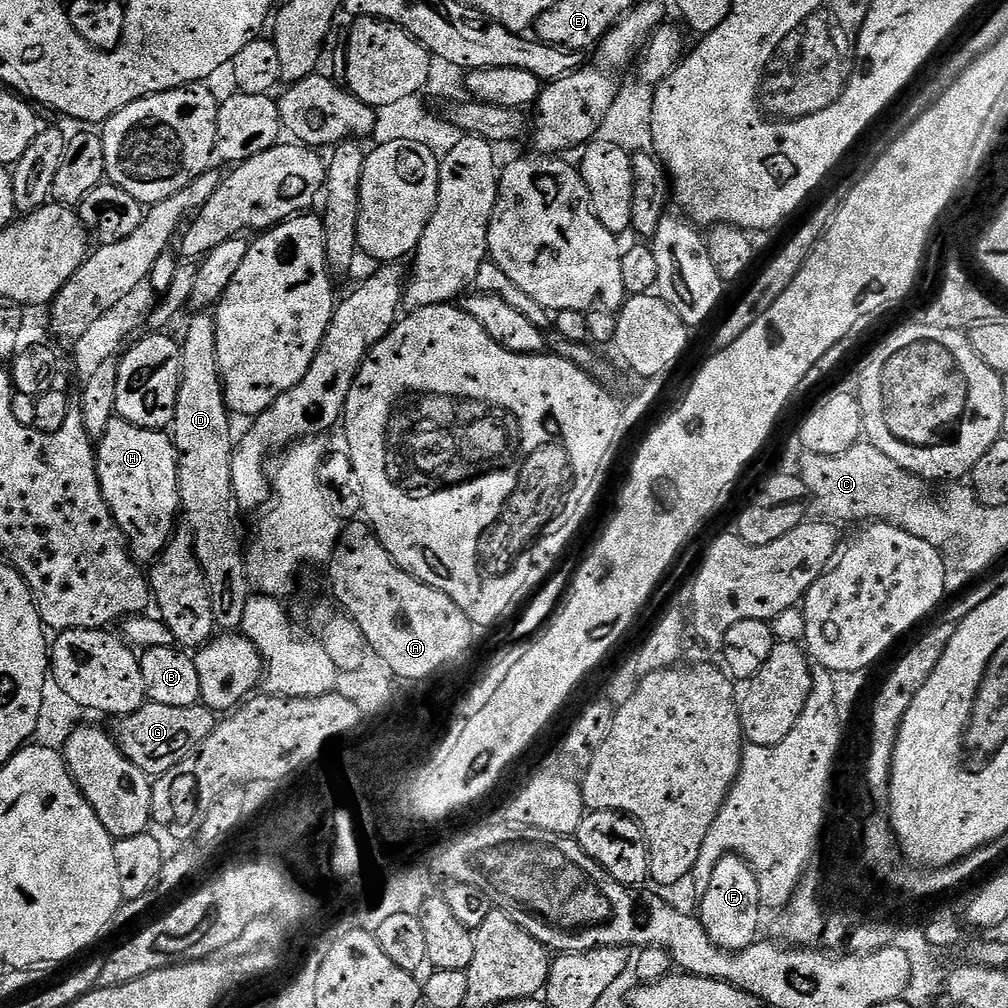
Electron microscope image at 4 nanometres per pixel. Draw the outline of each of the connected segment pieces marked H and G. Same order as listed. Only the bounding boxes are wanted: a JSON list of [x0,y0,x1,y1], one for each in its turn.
[[95,418,182,565],[110,702,217,778]]

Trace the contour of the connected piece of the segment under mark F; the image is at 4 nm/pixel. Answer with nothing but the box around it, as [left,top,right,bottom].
[698,856,762,952]

